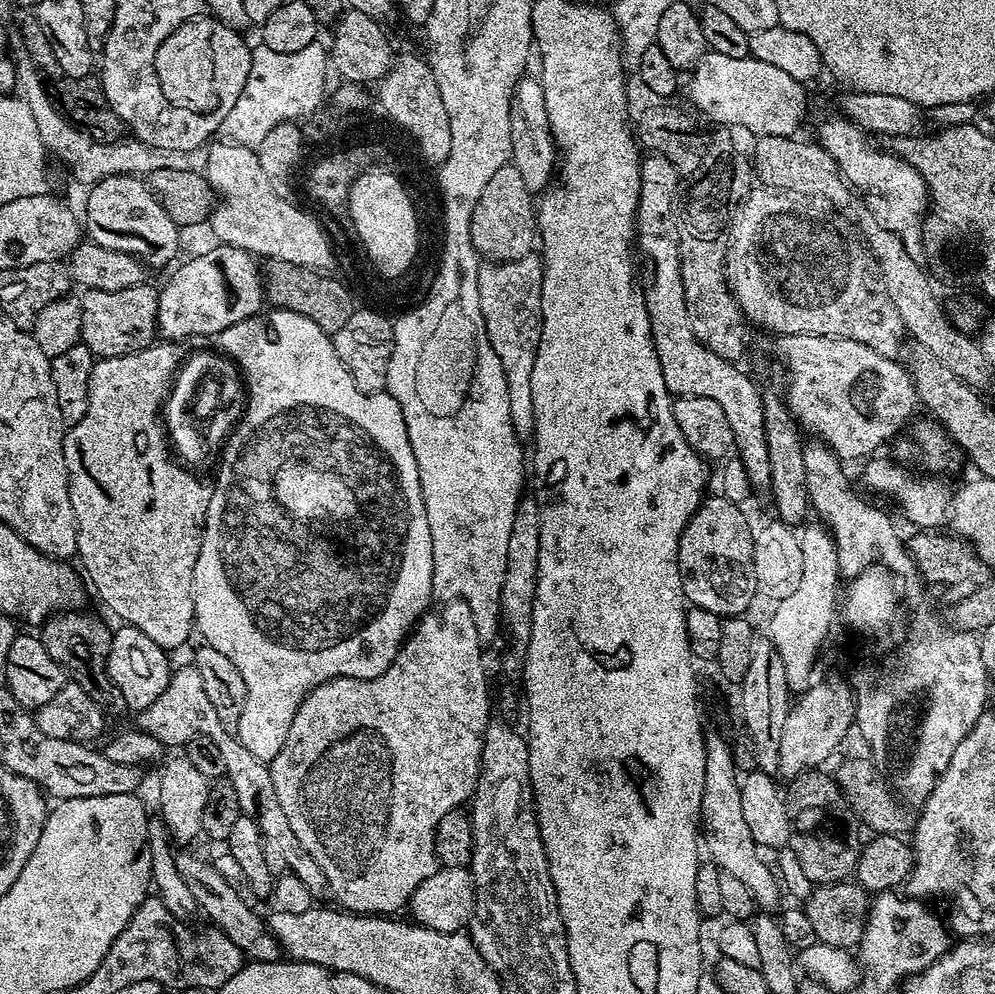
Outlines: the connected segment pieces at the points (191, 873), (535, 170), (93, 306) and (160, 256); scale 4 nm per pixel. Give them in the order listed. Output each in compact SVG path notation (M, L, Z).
M180 850L176 852L176 865L178 874L182 874L186 886L190 886L190 894L196 899L197 909L201 913L204 911L212 919L209 921L222 934L226 934L226 938L230 938L234 946L241 948L249 961L269 964L271 960L281 959L282 949L269 932L265 917L260 917L253 905L242 902L242 898L234 894L234 886L230 886L230 882L226 882L226 878L218 874L215 863L208 861L207 864L202 857Z
M525 74L516 83L510 102L510 146L510 163L518 170L518 174L522 174L522 182L526 182L529 192L543 193L553 183L558 168L558 149L546 114L544 91L535 75Z
M151 283L135 284L126 290L94 290L87 289L80 296L82 302L82 334L80 339L83 344L91 350L93 357L103 358L106 356L125 356L141 352L157 339L158 329L156 319L158 318L159 291L150 286Z
M139 175L104 177L87 192L82 220L91 243L110 250L122 250L122 254L143 260L149 269L160 268L175 258L182 229L172 221L170 214L166 214L160 199Z

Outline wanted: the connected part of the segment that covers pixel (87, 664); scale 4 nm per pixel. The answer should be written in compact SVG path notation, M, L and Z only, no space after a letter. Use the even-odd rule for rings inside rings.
M69 610L49 616L39 629L40 641L46 646L50 658L54 658L54 662L58 662L58 666L70 677L71 683L86 689L105 713L125 711L122 690L118 690L118 686L114 686L108 676L108 655L113 629L107 628L96 616L80 615L84 614Z

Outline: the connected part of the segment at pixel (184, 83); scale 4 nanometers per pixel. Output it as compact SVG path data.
M201 14L176 27L155 54L159 85L172 104L185 111L212 112L218 107L214 91L214 57L211 41L215 19Z

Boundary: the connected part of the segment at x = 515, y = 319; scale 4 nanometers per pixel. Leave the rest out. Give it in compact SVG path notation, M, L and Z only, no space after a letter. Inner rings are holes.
M536 254L523 256L520 260L484 262L481 263L478 270L478 298L482 306L482 318L486 326L486 334L490 338L490 346L494 346L494 354L498 354L498 362L502 362L502 370L506 374L506 390L510 394L510 422L514 426L516 435L521 438L531 437L536 431L530 378L534 370L536 351L540 341L543 277L544 266L541 257Z

